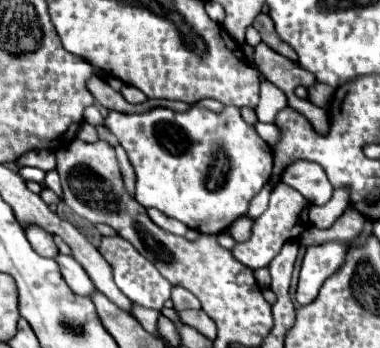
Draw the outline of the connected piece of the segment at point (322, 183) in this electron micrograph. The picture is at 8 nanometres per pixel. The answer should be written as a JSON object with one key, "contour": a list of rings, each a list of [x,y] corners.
{"contour":[[[302,159],[292,161],[284,169],[282,183],[292,185],[314,205],[324,205],[332,197],[332,191],[334,191],[324,169],[318,163],[302,161]]]}

